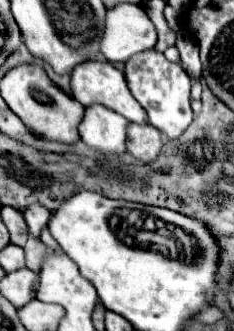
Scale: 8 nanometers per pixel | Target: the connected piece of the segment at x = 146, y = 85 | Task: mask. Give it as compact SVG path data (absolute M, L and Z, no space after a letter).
M147 50L131 56L131 60L125 62L125 78L135 100L145 108L151 126L155 126L167 138L179 138L187 130L193 120L193 112L189 106L191 80L179 64L165 60L163 54Z

